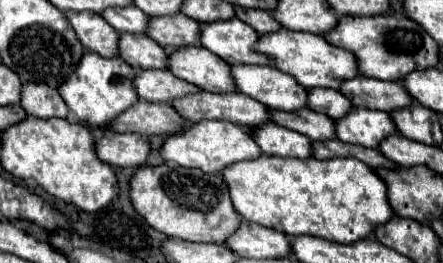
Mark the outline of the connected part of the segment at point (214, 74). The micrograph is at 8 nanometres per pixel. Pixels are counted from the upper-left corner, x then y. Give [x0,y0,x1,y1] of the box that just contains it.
[167,46,235,92]

